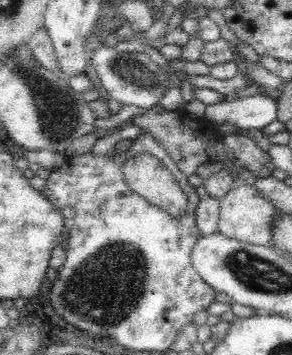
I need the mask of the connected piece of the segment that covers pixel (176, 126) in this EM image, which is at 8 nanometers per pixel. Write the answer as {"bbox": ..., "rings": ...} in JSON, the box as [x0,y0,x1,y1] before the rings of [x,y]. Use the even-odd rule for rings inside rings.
{"bbox":[129,102,248,178],"rings":[[[158,102],[146,110],[145,114],[131,117],[129,120],[132,123],[131,126],[139,127],[143,132],[149,133],[157,139],[185,177],[195,175],[200,166],[210,162],[226,165],[223,169],[232,178],[234,178],[234,172],[239,172],[243,168],[248,170],[246,166],[232,166],[236,161],[235,156],[224,146],[222,142],[223,134],[218,126],[209,124],[204,118],[192,119],[184,110],[169,111]]]}

